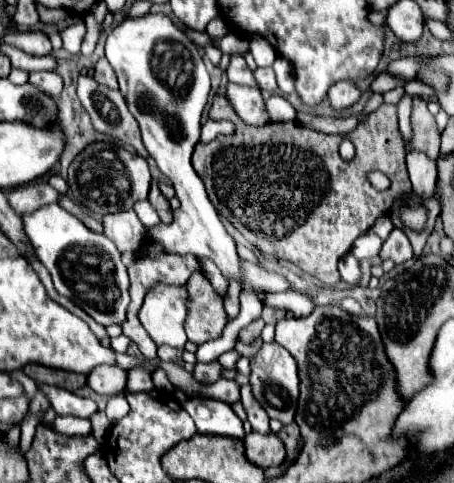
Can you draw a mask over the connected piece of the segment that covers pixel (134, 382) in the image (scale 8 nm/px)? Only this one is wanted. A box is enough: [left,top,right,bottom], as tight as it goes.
[123,368,154,394]

